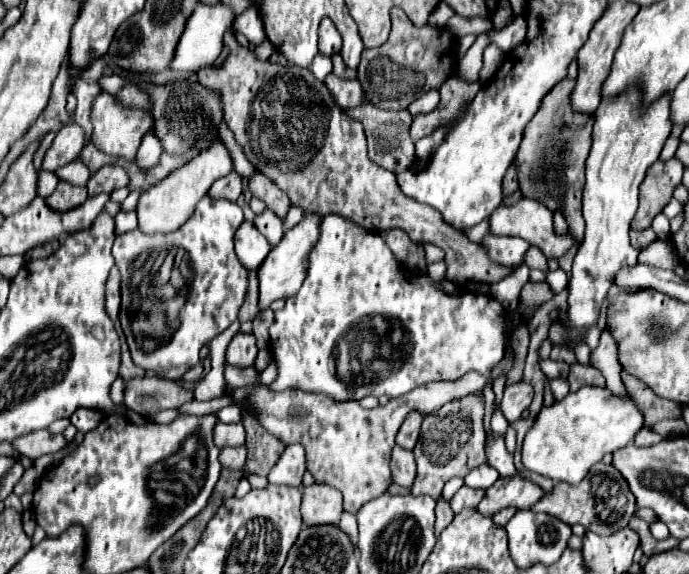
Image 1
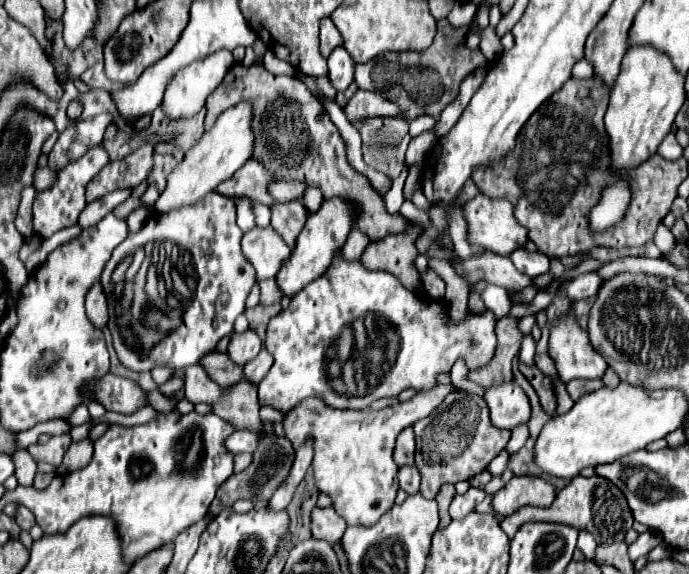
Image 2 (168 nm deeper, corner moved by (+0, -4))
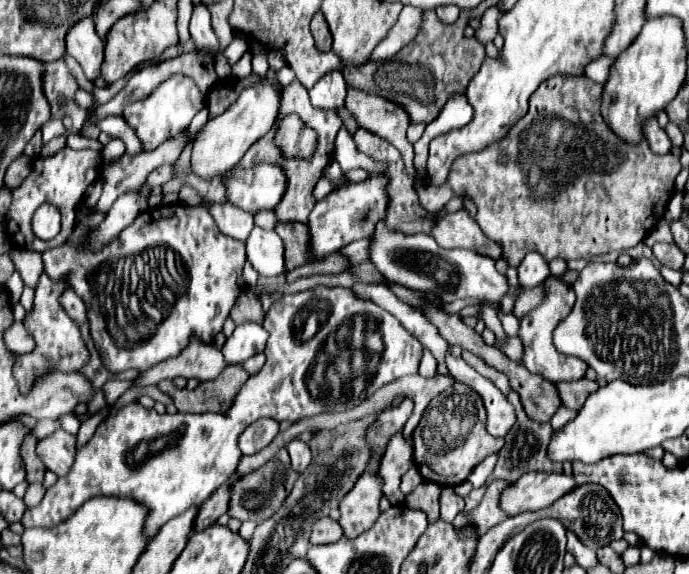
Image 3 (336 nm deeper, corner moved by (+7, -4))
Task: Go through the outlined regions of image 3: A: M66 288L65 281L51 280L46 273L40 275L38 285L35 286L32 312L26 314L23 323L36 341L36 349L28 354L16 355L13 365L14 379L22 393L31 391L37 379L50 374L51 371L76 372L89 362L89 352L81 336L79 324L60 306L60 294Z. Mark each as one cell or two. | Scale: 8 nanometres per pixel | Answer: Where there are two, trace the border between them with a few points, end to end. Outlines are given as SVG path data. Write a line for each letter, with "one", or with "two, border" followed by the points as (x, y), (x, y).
A: one

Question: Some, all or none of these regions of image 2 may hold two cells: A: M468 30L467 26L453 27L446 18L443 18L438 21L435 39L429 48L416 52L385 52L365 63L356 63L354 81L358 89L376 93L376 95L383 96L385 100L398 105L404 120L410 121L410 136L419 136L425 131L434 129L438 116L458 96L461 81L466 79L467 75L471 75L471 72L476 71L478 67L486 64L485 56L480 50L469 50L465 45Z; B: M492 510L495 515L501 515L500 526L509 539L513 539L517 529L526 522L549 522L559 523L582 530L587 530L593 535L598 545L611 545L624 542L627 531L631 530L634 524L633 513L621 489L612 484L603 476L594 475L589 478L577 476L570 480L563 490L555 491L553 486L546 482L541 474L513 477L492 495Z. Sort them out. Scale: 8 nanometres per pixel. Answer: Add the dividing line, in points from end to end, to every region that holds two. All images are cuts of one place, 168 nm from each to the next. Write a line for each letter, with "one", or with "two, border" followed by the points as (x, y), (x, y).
A: two, border (436, 119), (433, 116), (421, 114), (410, 121)
B: two, border (556, 492), (547, 507), (523, 505), (502, 517)

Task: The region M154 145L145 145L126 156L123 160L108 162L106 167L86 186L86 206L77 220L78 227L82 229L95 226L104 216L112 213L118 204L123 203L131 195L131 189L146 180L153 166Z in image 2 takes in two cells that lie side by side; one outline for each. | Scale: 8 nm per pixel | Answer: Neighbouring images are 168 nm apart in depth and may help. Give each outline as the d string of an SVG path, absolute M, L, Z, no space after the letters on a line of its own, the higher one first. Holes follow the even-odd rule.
M145 145L123 160L108 162L86 186L86 203L118 189L133 189L146 180L153 166L154 145Z
M118 189L118 191L109 192L106 196L99 197L93 202L86 203L77 220L78 227L86 229L95 226L104 216L112 213L118 204L127 200L130 195L131 189Z

